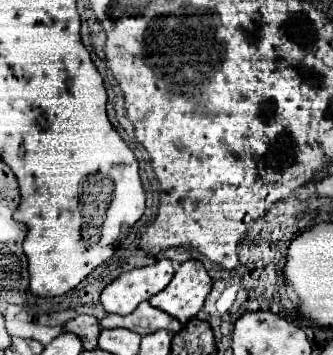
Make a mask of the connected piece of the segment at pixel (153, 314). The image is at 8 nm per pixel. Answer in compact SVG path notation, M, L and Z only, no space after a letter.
M142 302L132 314L126 314L126 316L120 316L120 314L106 314L102 320L100 320L100 326L102 328L126 328L126 330L132 330L136 334L152 334L156 330L170 330L170 332L178 332L182 328L182 324L158 310L158 308L152 308L150 302Z

